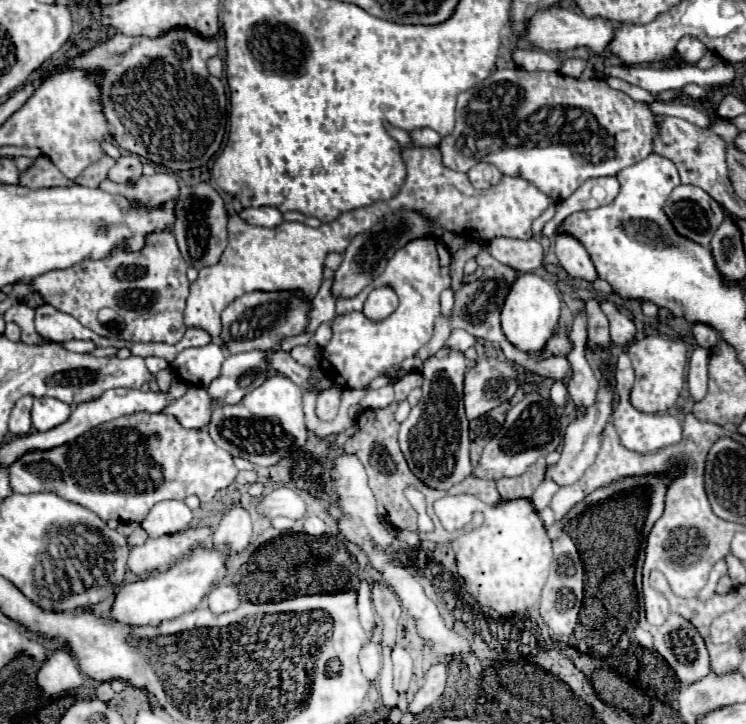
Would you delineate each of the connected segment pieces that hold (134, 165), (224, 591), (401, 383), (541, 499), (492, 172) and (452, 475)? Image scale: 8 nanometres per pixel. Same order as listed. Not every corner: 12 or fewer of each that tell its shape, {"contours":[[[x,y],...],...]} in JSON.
{"contours":[[[126,153],[108,171],[114,183],[142,177],[138,155]],[[220,585],[208,595],[214,613],[238,607],[234,585]],[[418,371],[394,381],[396,405],[404,401],[414,387],[422,385]],[[554,481],[544,483],[530,497],[538,511],[550,505],[550,497],[558,491]],[[476,163],[468,179],[476,189],[496,185],[502,173],[490,163]],[[466,357],[422,367],[422,401],[398,443],[416,477],[450,489],[472,473]]]}

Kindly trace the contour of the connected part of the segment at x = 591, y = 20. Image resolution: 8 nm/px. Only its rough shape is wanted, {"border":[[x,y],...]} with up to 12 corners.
{"border":[[560,5],[538,11],[524,39],[544,51],[606,55],[618,23]]}

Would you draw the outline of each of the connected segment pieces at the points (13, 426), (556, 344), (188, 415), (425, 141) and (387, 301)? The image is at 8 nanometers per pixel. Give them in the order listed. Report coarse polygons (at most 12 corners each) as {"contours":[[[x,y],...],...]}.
{"contours":[[[20,397],[10,413],[10,435],[28,435],[34,397]],[[564,331],[548,341],[540,355],[568,355],[572,351]],[[192,387],[164,413],[184,427],[204,429],[210,423],[206,387]],[[434,129],[412,131],[414,143],[434,147],[442,139]],[[378,287],[364,303],[372,321],[388,317],[398,307],[394,289]]]}

